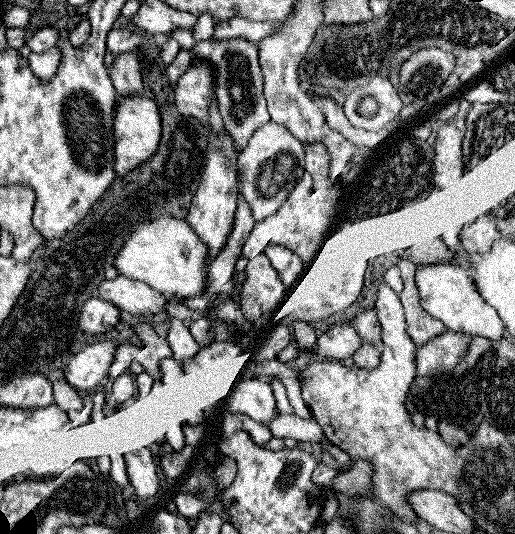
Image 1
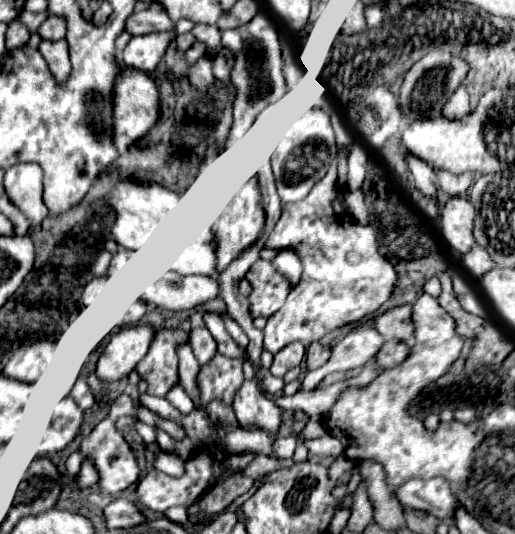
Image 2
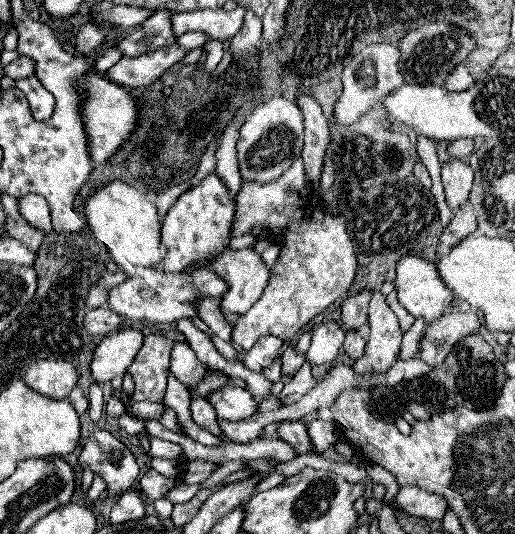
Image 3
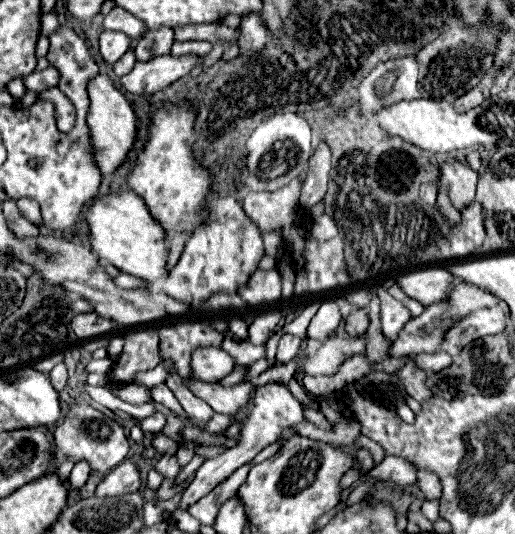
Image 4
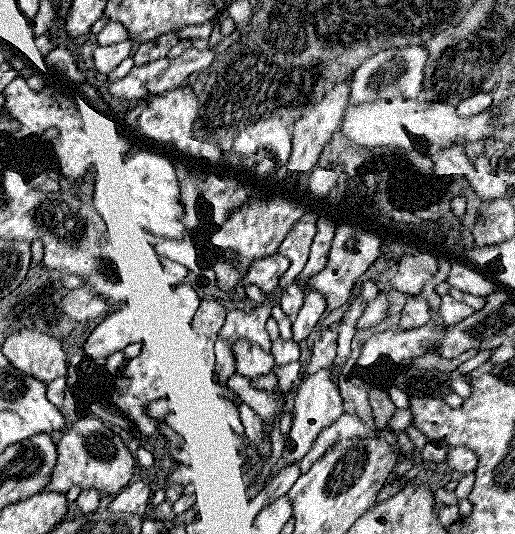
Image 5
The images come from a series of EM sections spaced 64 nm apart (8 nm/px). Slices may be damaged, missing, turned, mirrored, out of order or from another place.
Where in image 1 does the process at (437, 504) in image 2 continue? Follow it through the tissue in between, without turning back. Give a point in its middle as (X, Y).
(441, 511)

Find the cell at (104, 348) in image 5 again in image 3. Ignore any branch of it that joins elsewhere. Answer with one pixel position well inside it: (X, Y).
(114, 354)

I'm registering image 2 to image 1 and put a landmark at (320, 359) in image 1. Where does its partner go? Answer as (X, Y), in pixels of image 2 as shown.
(335, 372)

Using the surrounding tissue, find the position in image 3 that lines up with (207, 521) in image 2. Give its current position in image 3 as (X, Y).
(191, 517)

